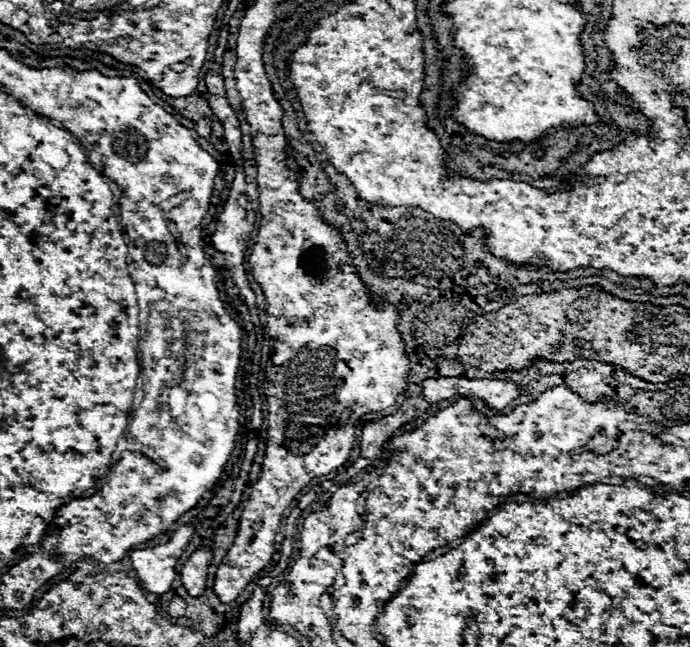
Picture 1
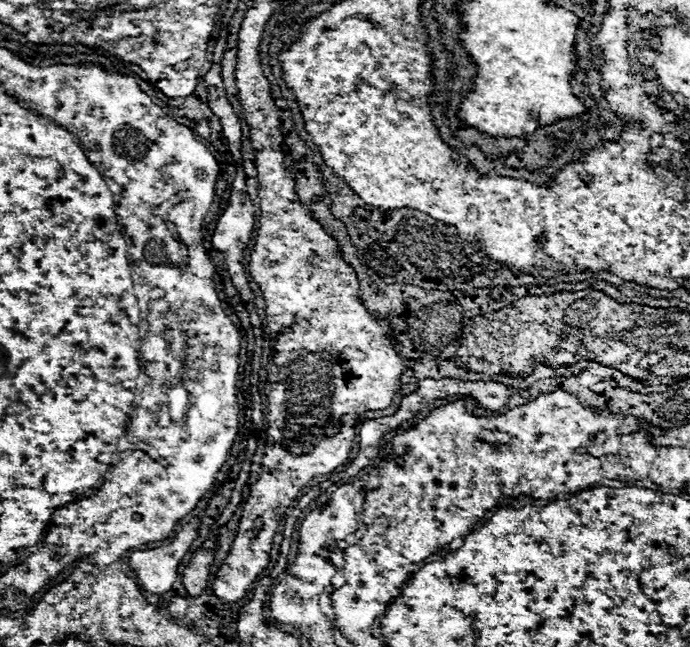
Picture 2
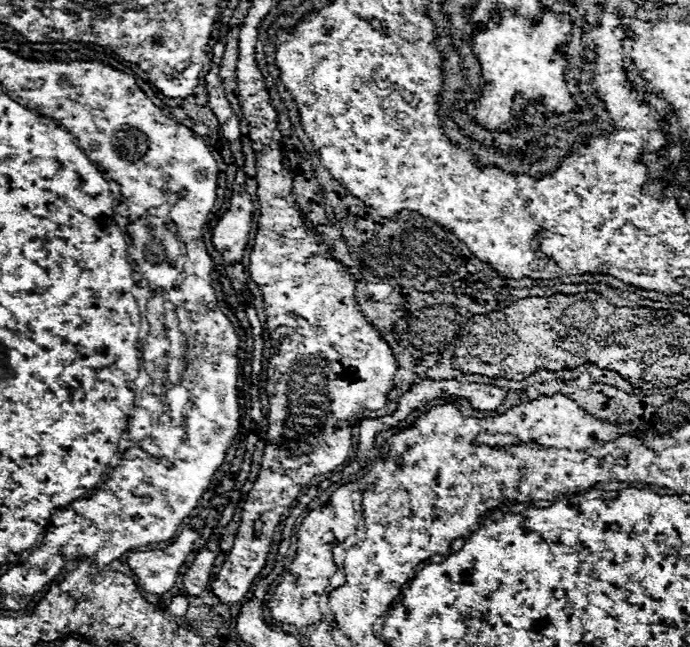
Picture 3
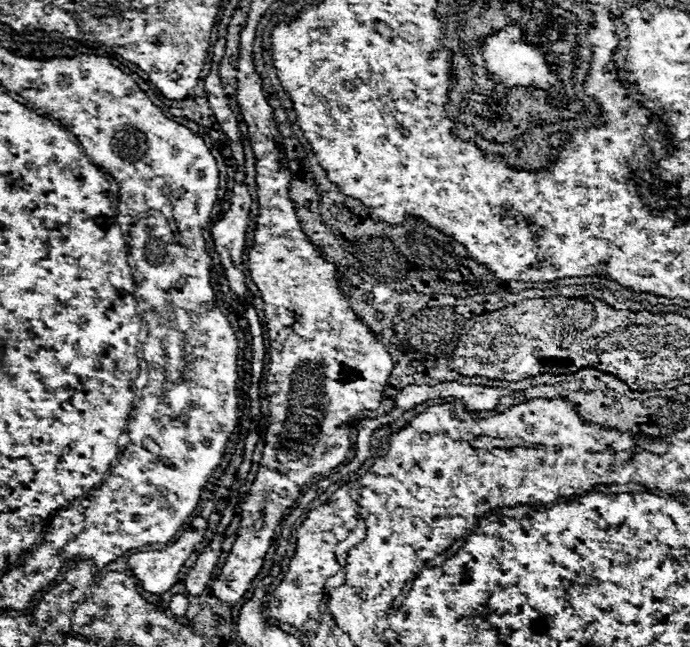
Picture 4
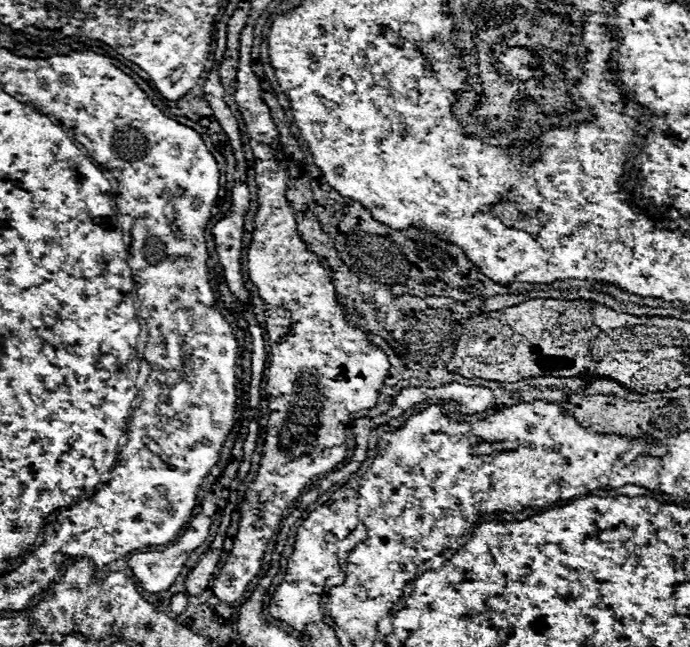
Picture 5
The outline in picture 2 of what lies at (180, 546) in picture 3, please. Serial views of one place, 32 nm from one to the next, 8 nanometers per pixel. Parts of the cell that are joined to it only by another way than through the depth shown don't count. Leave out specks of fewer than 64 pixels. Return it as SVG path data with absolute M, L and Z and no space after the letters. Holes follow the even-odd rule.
M190 520L188 526L182 526L170 544L152 550L136 550L129 554L130 568L134 570L138 584L152 594L164 594L172 590L174 580L178 578L178 566L188 554L192 542L198 538L200 520Z

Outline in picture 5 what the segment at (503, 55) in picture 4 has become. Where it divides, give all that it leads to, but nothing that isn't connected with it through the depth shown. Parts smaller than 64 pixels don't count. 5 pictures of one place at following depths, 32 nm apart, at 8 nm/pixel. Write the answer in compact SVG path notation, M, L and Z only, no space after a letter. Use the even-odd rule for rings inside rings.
M502 44L502 46L498 46L494 50L494 56L506 68L506 72L514 74L522 82L526 82L530 76L534 76L532 70L528 68L528 64L536 62L536 58L528 50L524 50L524 48L508 48L508 46Z

